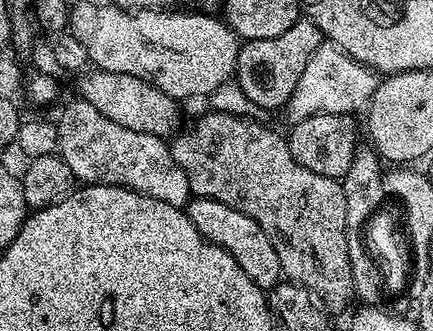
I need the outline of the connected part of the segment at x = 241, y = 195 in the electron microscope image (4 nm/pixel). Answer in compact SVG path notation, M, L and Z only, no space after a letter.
M208 112L197 118L193 124L185 123L171 137L170 147L174 162L182 166L186 182L190 182L192 196L214 198L242 210L274 242L278 250L280 271L291 283L301 284L319 298L329 313L336 314L354 300L354 278L350 270L350 250L346 246L346 194L340 180L314 174L306 170L290 154L287 139L279 136L272 128L259 124L256 120L247 120L244 116L235 116L232 112Z

